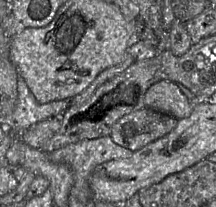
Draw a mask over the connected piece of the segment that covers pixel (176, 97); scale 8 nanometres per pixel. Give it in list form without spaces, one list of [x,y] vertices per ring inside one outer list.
[[[160,80],[145,93],[146,107],[167,113],[175,118],[187,118],[193,103],[183,94],[179,85],[170,80]]]

